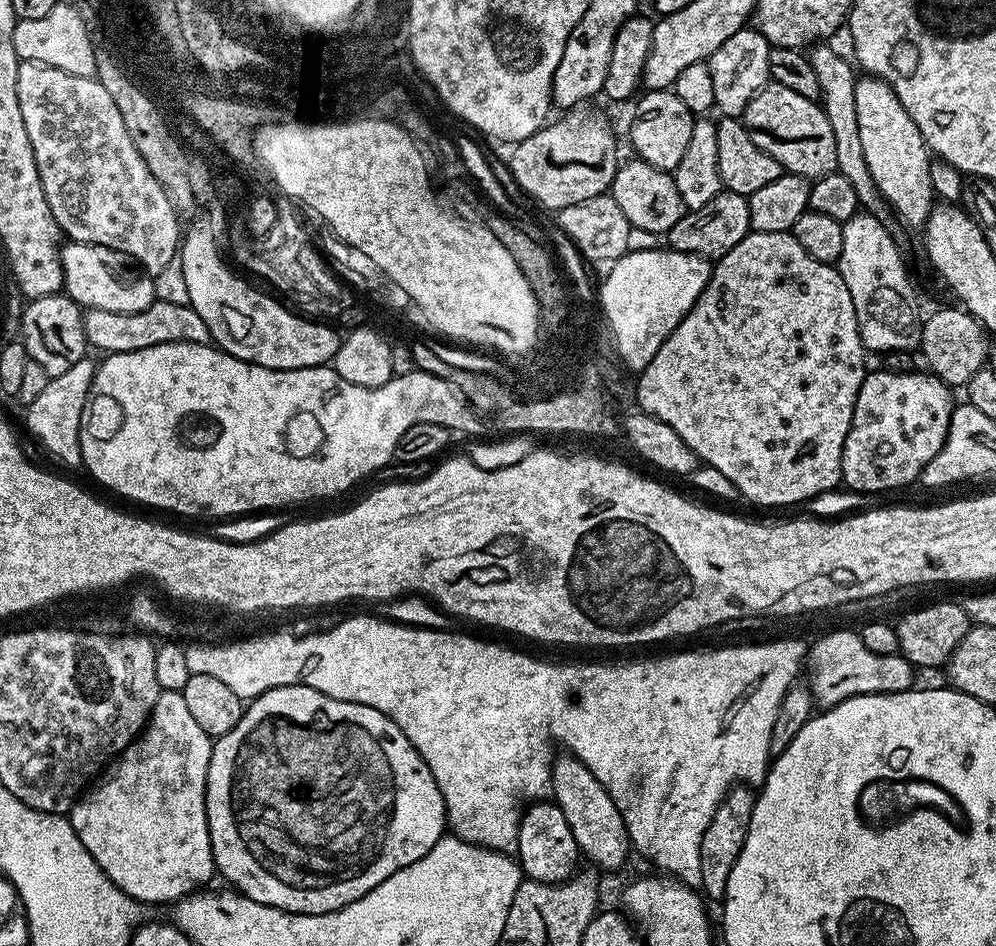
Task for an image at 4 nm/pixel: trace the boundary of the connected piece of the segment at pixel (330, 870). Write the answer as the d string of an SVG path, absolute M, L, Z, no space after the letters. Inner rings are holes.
M305 684L266 690L245 707L244 713L238 718L238 726L234 726L230 734L215 737L206 774L206 818L216 872L224 875L235 891L271 908L311 916L350 906L350 902L386 882L390 874L418 862L418 858L425 856L446 832L444 795L442 790L438 790L438 782L434 782L430 766L426 766L422 754L414 750L410 738L406 738L406 734L402 734L402 730L398 730L398 726L390 722L382 710L374 710L374 706L362 706L358 702L330 698Z

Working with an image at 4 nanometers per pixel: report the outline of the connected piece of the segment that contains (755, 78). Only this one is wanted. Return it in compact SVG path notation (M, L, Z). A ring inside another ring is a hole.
M745 26L734 38L726 38L706 63L714 81L716 108L724 111L723 115L728 118L743 117L748 103L770 83L770 45L752 26Z

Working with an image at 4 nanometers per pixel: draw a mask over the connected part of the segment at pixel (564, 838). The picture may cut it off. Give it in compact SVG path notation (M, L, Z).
M537 802L525 808L524 816L520 819L520 833L516 839L514 852L523 875L529 880L560 884L578 868L576 865L578 849L574 842L574 834L570 834L566 814L562 814L562 810L555 802Z

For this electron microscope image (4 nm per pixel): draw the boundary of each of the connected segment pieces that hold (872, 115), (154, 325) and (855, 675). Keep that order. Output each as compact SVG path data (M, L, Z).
M867 74L856 81L854 103L866 166L870 166L870 178L874 178L880 197L892 209L897 221L901 220L908 228L923 229L934 203L930 182L932 160L918 126L914 126L914 118L906 114L906 106L898 102L898 94L894 94L885 80Z
M158 298L144 312L138 314L114 314L114 310L87 309L83 313L84 329L89 345L97 348L100 354L111 354L114 352L133 352L134 350L146 350L146 346L162 346L166 342L194 342L195 344L209 343L208 327L202 318L192 308L191 304L181 302L175 304L172 300Z
M840 628L837 632L828 632L825 636L820 636L817 638L813 644L810 644L810 647L807 649L806 652L806 668L808 668L812 673L809 674L807 683L810 685L812 689L812 698L813 701L817 705L820 706L831 706L834 704L840 704L844 700L849 700L851 696L865 696L866 694L898 694L899 692L907 692L909 689L913 687L917 683L916 675L918 675L917 669L908 661L905 656L899 655L897 653L890 653L890 654L878 654L875 653L873 650L869 650L866 646L866 642L862 642L862 638L860 637L859 631L853 630L852 632L848 628Z

